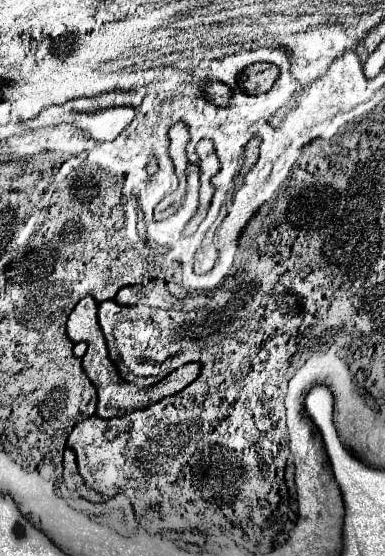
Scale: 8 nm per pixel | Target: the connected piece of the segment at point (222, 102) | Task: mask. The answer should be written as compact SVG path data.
M213 82L209 84L209 88L205 90L205 96L215 102L217 106L227 106L229 100L231 100L231 88L227 84L221 84L221 82Z

